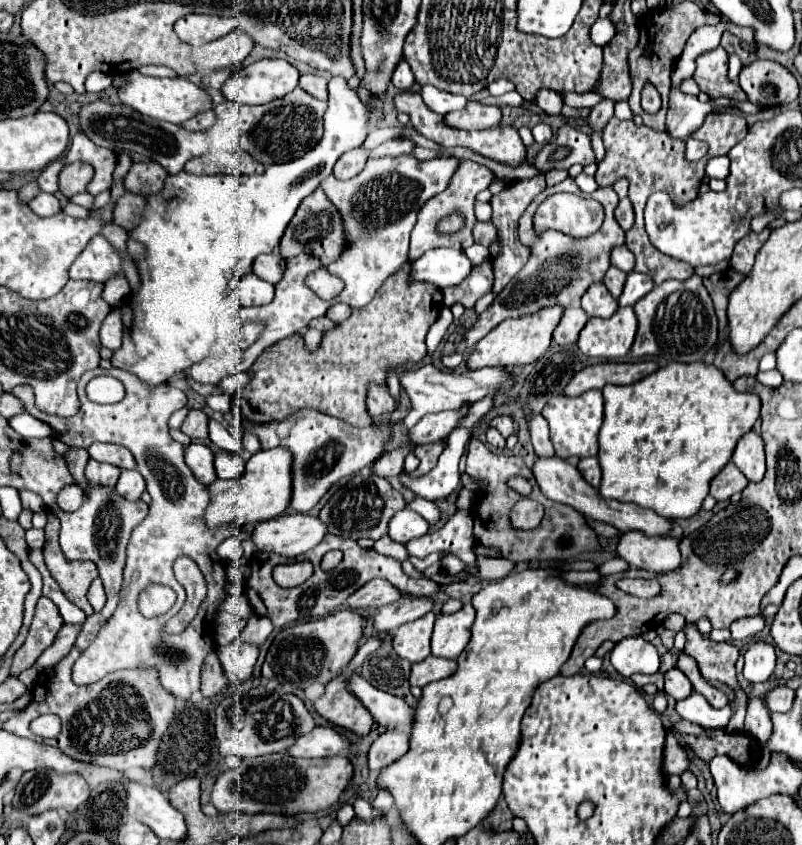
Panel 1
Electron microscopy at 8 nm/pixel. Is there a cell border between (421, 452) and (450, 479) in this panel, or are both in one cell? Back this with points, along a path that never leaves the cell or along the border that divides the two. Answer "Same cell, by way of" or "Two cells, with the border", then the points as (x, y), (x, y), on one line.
Two cells, with the border (418, 477), (423, 477), (424, 475), (427, 475), (430, 471), (432, 471), (434, 467), (436, 467), (440, 455), (444, 452), (445, 446)

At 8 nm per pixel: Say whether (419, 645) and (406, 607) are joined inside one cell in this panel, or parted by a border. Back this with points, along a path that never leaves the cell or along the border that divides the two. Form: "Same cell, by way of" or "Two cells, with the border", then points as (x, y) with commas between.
Two cells, with the border (390, 637), (402, 625), (405, 625), (410, 621), (419, 619), (420, 617), (426, 615), (426, 613), (432, 612)

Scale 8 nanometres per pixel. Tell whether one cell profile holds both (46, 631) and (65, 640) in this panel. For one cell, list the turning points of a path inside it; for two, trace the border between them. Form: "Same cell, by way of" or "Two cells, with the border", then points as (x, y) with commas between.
Two cells, with the border (34, 666), (36, 659), (50, 647), (65, 624)

